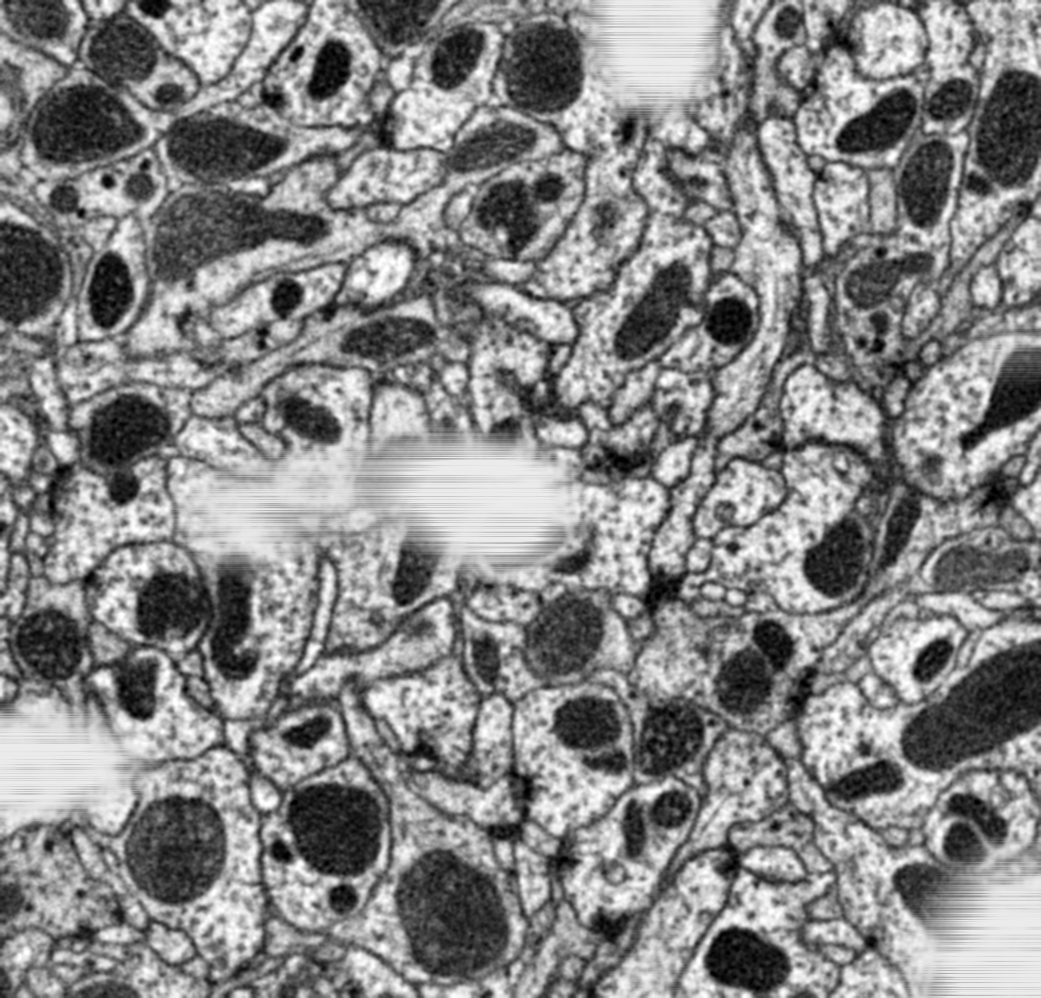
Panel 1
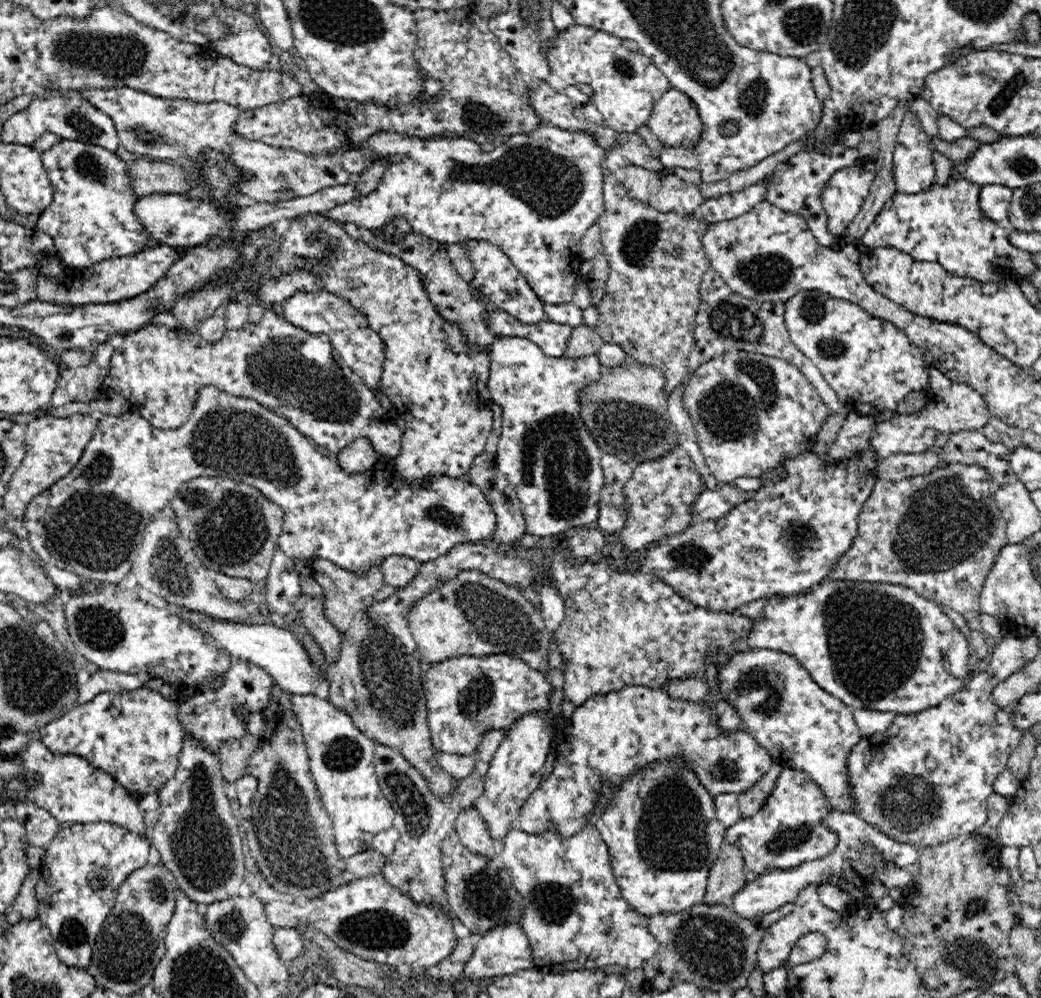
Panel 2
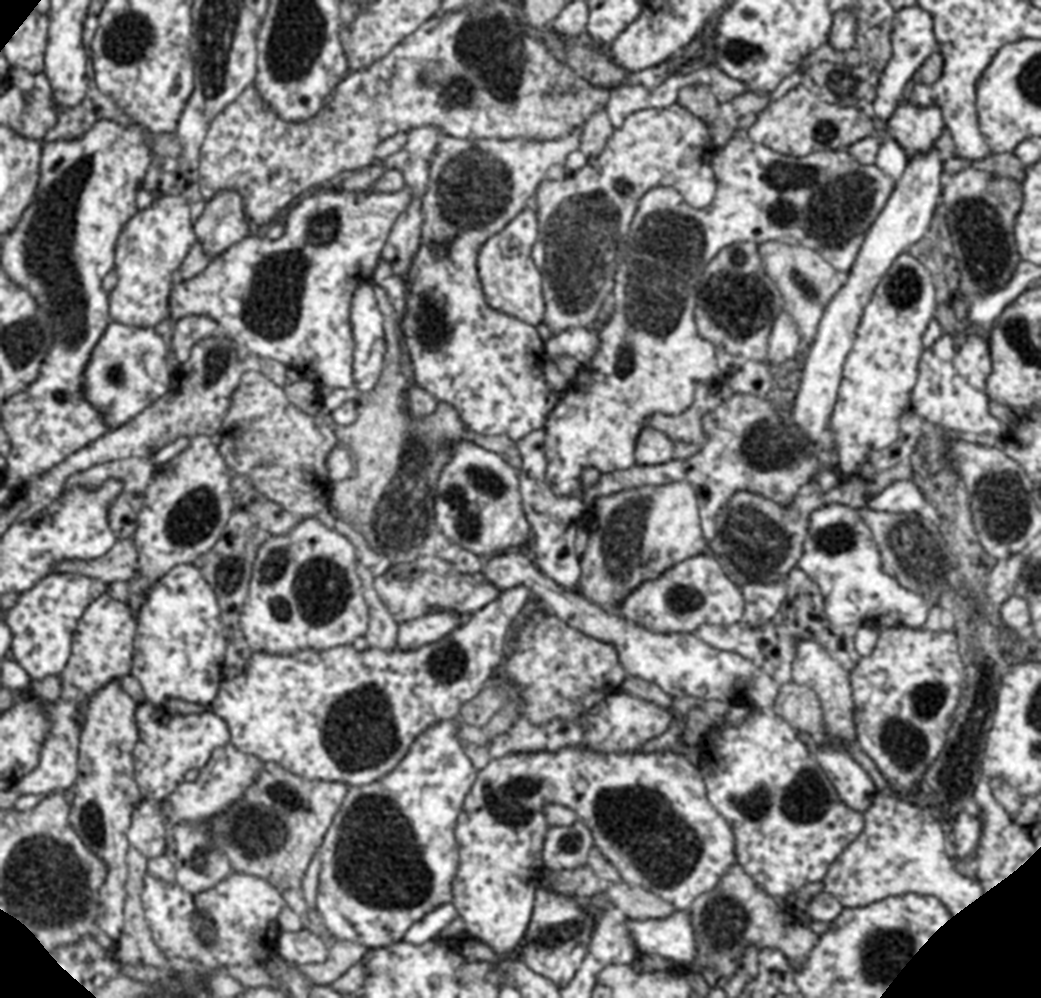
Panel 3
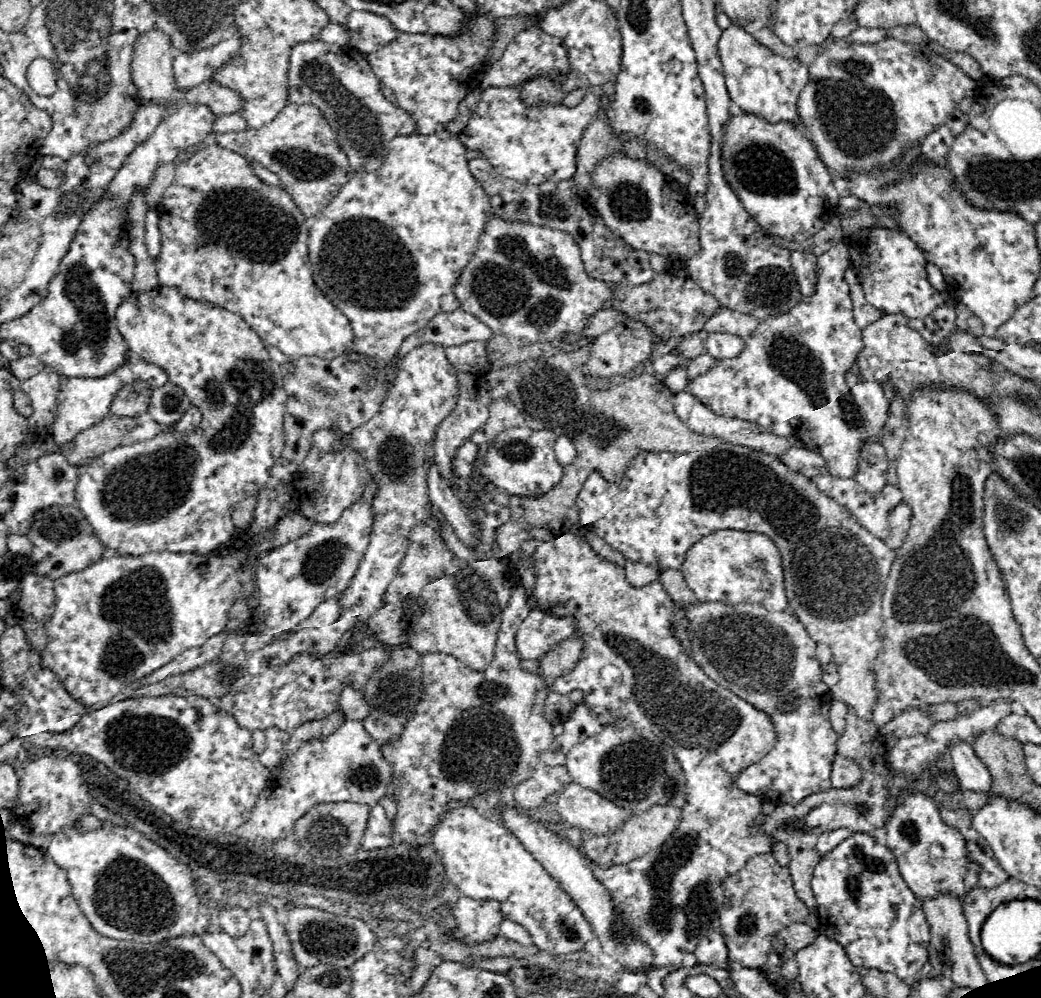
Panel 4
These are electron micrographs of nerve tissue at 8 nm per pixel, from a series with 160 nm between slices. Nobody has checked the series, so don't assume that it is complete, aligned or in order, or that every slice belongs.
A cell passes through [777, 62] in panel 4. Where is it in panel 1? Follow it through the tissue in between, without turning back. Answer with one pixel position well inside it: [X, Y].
[1011, 707]

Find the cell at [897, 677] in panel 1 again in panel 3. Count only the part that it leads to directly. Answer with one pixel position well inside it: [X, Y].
[153, 244]

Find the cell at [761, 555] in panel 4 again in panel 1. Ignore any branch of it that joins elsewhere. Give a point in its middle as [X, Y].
[729, 321]

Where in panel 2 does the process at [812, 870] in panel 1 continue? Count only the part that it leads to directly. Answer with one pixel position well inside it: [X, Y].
[795, 186]

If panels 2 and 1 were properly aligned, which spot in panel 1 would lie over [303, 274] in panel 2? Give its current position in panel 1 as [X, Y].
[769, 311]

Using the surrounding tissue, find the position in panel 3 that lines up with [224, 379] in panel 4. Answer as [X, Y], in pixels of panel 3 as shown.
[521, 810]

